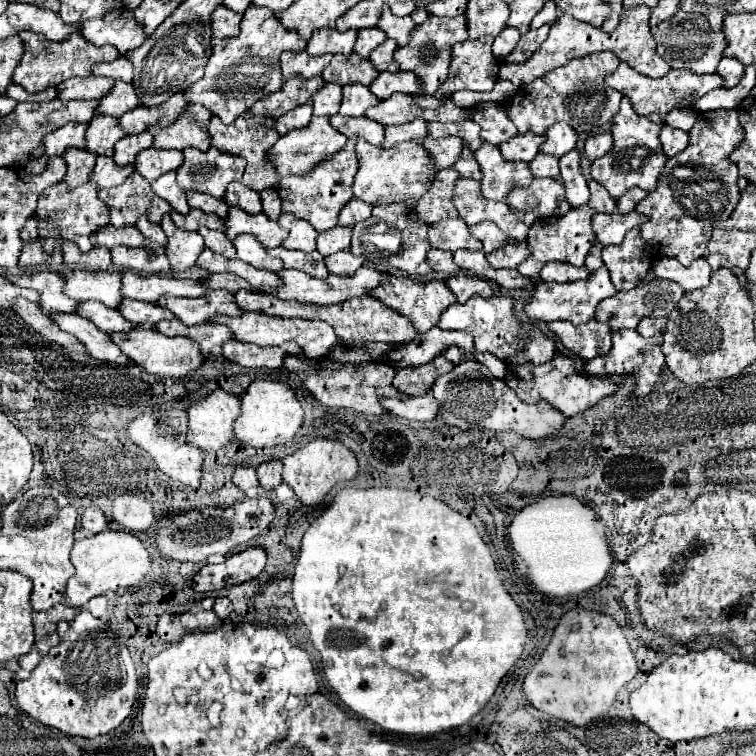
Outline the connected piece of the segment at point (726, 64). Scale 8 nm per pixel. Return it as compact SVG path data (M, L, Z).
M722 58L716 72L726 80L726 88L734 88L744 76L744 66L734 58Z

